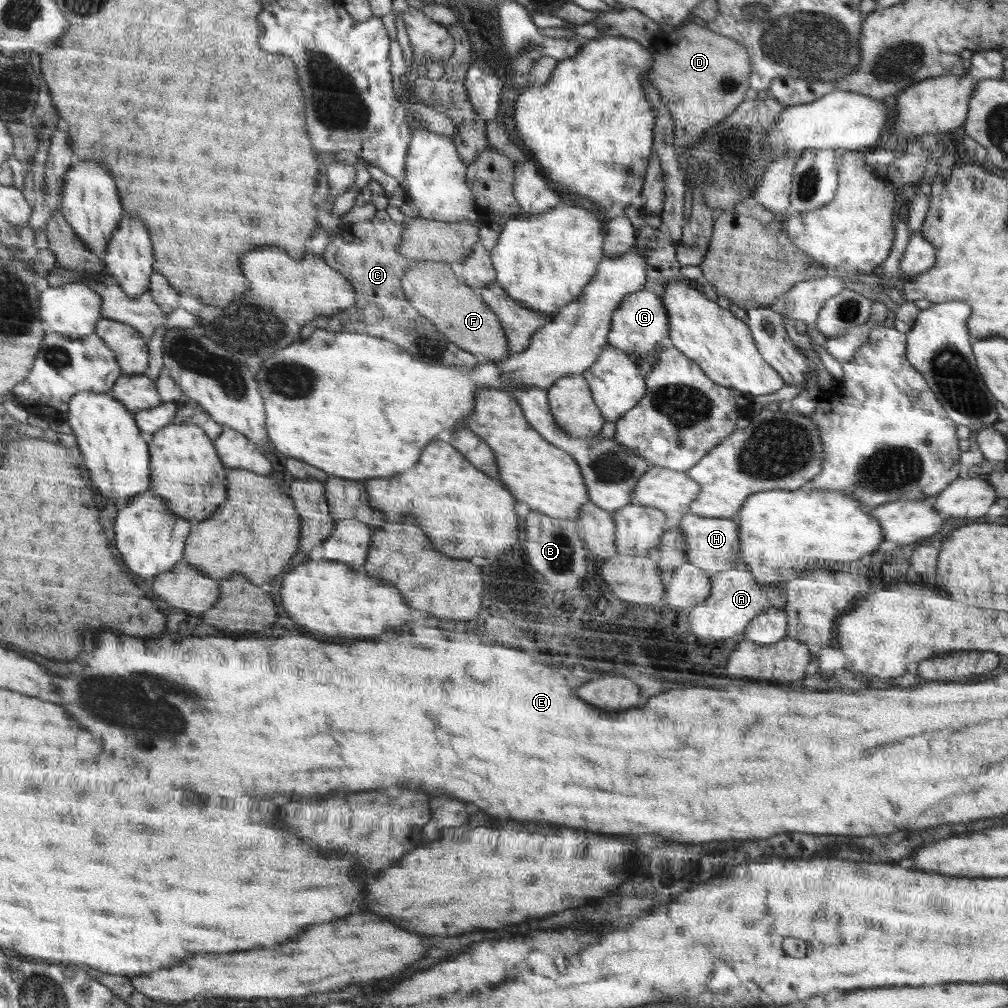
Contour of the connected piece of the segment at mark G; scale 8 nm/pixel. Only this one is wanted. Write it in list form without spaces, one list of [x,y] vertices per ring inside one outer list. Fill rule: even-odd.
[[[643,288],[629,294],[615,311],[608,343],[618,350],[629,354],[630,358],[653,359],[654,346],[668,336],[669,315],[661,296]]]

